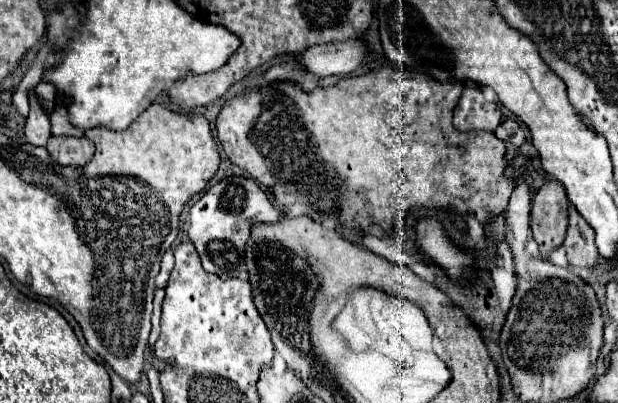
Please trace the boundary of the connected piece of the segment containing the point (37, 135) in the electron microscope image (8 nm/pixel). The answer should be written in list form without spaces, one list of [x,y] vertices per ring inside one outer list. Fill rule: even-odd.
[[[34,89],[28,91],[28,101],[30,101],[30,115],[26,119],[26,137],[28,143],[32,145],[46,145],[50,139],[50,117],[44,111],[40,99],[36,97]]]

